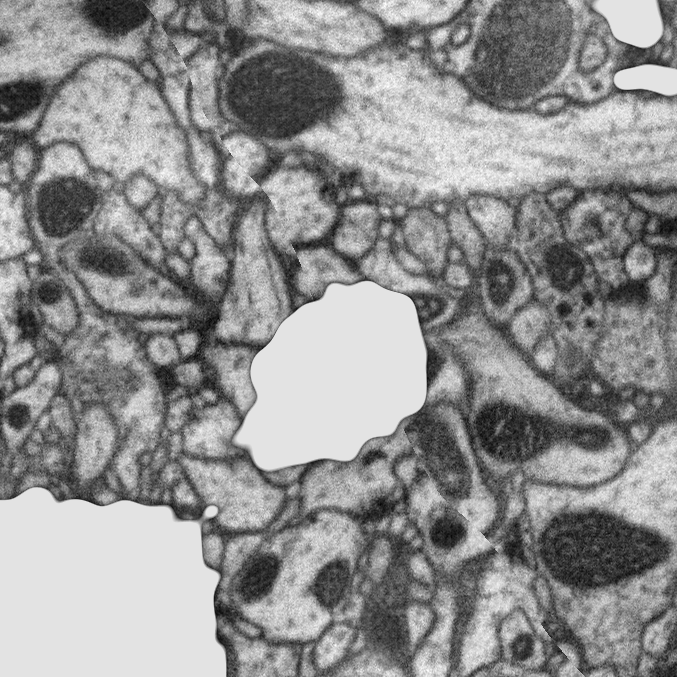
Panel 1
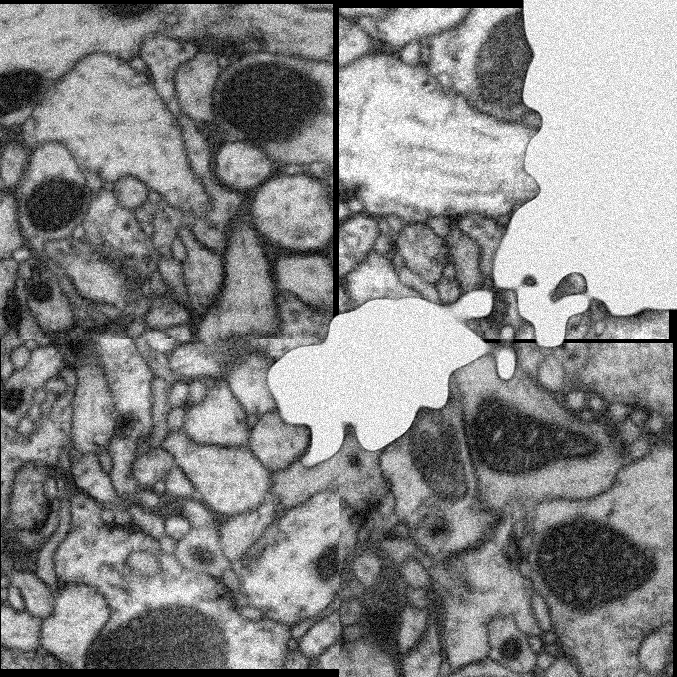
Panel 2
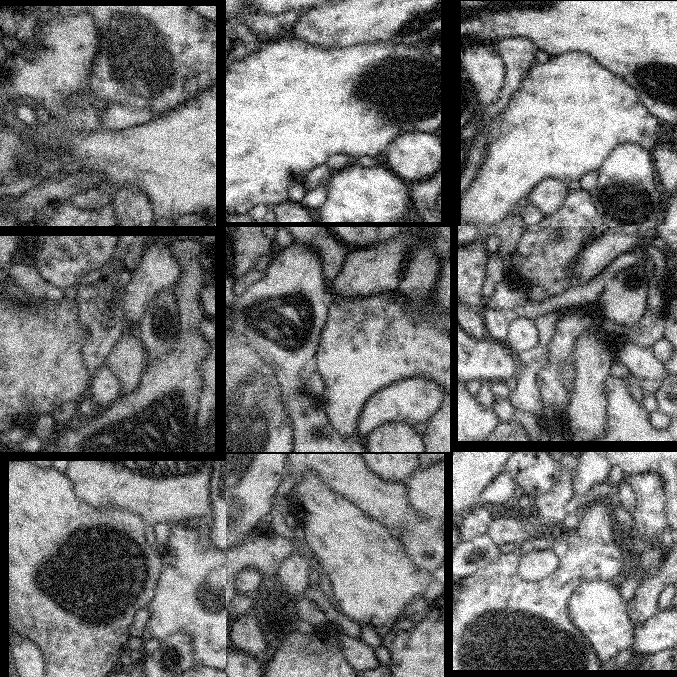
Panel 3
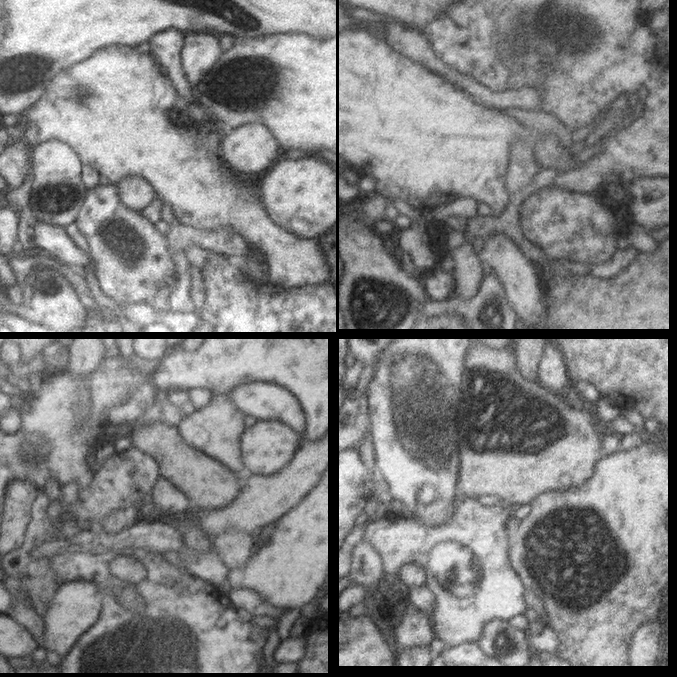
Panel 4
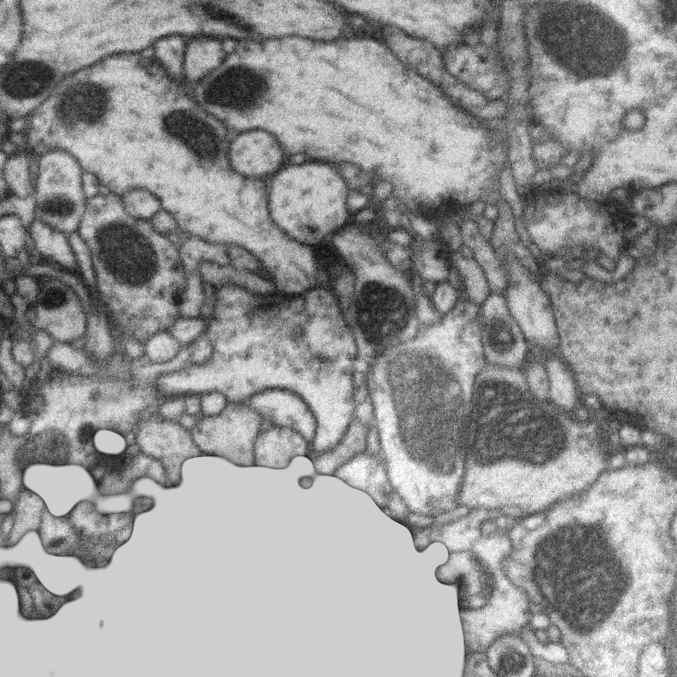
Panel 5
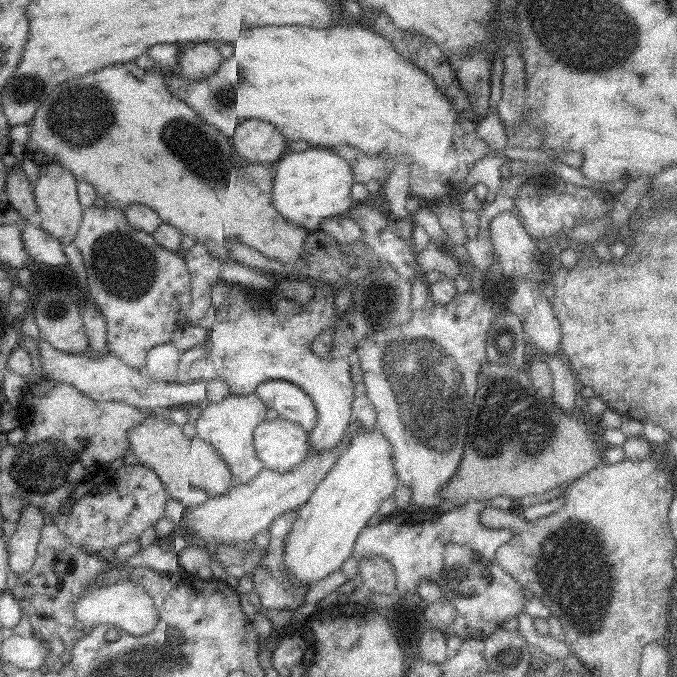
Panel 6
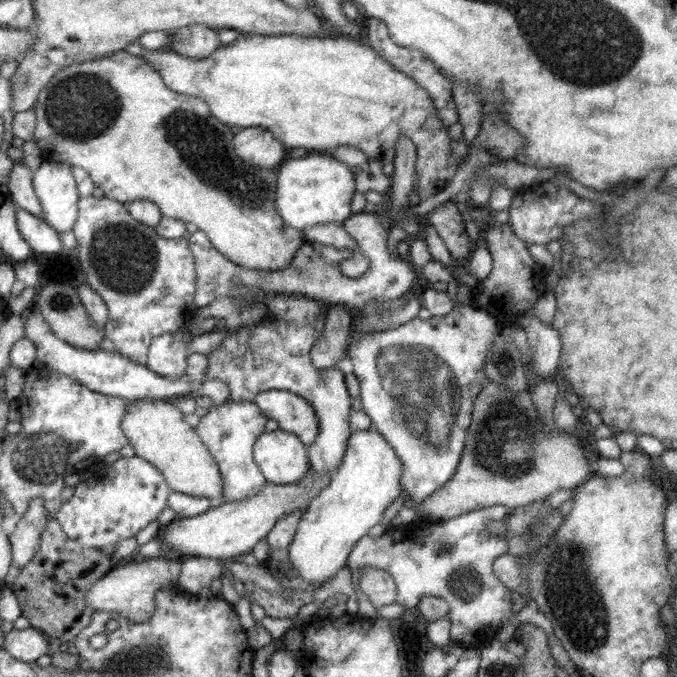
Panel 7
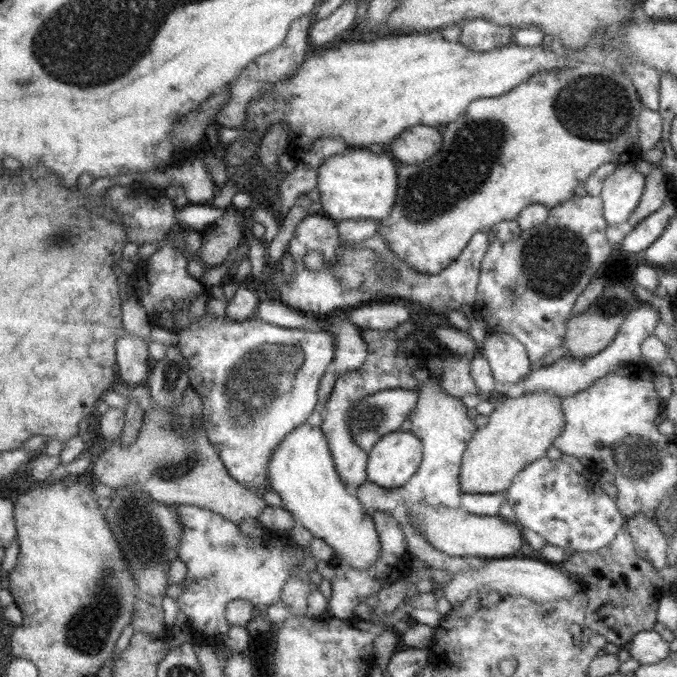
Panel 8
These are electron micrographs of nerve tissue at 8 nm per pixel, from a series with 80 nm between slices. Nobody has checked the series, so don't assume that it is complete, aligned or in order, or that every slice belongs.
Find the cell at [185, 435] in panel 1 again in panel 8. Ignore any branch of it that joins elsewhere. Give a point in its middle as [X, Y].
[441, 422]

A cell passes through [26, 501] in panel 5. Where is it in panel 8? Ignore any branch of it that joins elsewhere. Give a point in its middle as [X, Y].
[649, 541]

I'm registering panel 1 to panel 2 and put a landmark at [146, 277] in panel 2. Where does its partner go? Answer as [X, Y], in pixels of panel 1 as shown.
[157, 282]

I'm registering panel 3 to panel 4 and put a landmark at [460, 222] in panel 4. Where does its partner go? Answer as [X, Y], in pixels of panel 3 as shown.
[196, 242]

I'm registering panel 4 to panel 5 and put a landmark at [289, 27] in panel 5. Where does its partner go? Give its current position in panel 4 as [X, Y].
[286, 20]

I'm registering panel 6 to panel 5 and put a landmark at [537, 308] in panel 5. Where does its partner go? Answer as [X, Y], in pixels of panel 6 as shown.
[538, 298]

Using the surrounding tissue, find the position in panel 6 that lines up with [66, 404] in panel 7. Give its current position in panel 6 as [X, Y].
[65, 414]

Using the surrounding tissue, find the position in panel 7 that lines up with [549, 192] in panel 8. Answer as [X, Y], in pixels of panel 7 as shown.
[127, 192]

